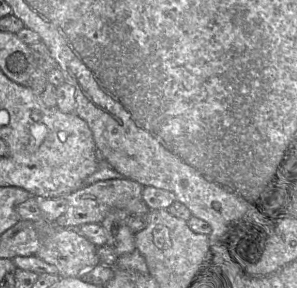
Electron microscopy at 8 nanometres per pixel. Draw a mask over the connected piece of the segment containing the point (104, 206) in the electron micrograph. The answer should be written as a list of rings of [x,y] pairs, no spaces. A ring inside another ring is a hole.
[[[127,178],[101,180],[81,187],[65,196],[66,211],[55,221],[55,224],[63,228],[79,228],[90,223],[101,224],[113,209],[123,209],[131,215],[146,216],[150,209],[142,199],[143,187],[141,184]]]

